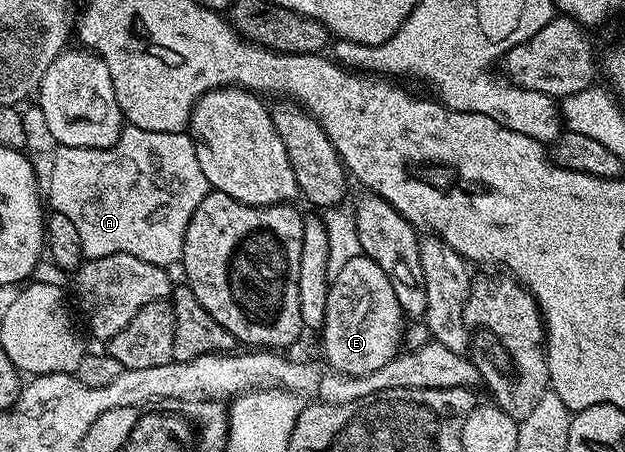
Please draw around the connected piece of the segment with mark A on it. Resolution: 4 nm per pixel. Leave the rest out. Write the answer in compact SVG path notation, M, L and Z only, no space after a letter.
M126 124L118 134L116 144L108 148L59 146L53 161L48 202L54 205L53 213L68 216L68 220L76 224L83 259L127 254L148 260L148 264L173 268L182 260L188 220L192 220L192 212L196 212L200 200L204 200L211 189L200 168L200 160L196 160L196 148L189 133L180 130L148 132Z

